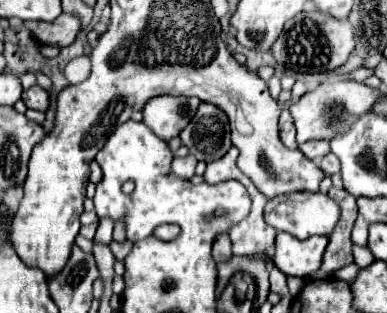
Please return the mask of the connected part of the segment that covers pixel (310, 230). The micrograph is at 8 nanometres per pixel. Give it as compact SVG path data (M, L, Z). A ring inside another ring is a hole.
M290 193L272 199L272 209L266 211L266 221L276 231L286 231L298 239L308 239L312 235L330 235L340 219L340 207L324 193Z

